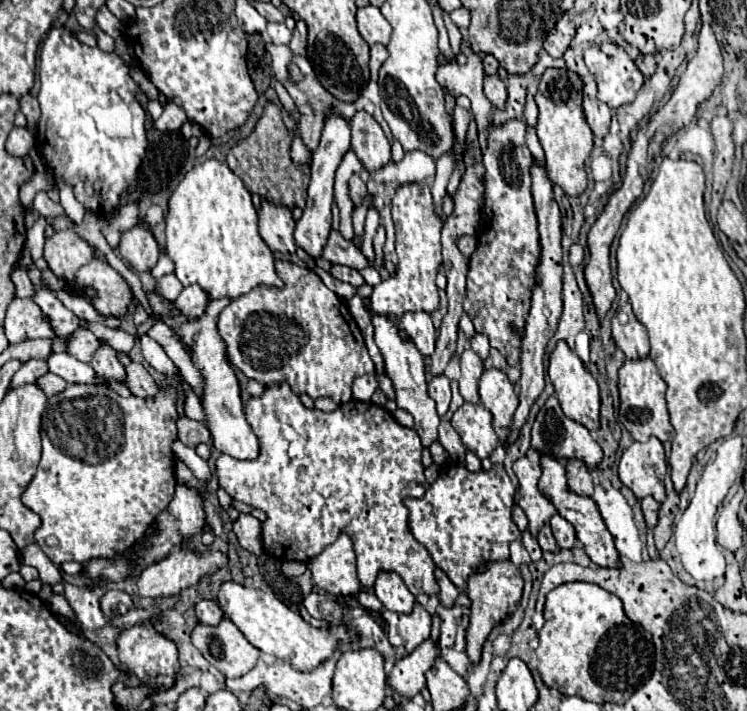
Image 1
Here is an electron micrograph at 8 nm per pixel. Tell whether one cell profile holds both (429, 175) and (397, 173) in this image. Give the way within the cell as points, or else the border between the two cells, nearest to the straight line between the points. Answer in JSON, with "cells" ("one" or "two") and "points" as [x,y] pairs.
{"cells":"one","points":[[413,169]]}

